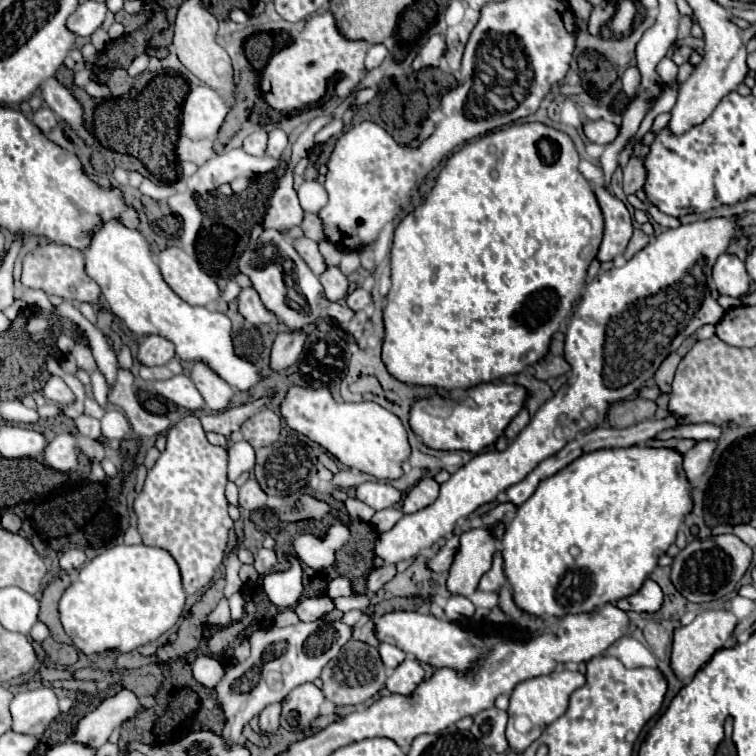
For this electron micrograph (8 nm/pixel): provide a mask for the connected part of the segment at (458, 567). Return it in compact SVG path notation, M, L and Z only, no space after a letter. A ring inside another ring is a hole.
M486 528L468 530L460 536L460 550L450 568L448 590L452 594L470 596L476 592L482 574L492 566L492 556L496 550L496 540Z

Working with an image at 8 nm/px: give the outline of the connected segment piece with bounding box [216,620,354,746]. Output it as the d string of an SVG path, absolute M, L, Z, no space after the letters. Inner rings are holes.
M320 620L310 624L298 622L286 628L274 626L268 630L254 632L250 656L244 662L228 668L226 676L216 686L218 702L226 716L226 726L222 732L224 744L236 746L244 742L242 738L244 724L248 724L266 706L274 702L282 702L296 686L304 682L314 682L316 678L320 678L324 666L334 656L338 656L338 652L352 638L352 634L354 634L354 626L348 626L340 620L338 622Z

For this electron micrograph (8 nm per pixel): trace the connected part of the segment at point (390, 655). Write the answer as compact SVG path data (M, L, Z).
M380 644L380 656L386 668L396 668L398 664L404 662L406 652L402 652L398 646L392 646L392 644Z

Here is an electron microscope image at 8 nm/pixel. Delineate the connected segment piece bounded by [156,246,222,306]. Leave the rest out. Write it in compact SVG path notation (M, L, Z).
M170 246L158 254L158 266L164 282L188 304L208 306L220 298L220 288L200 264L182 248Z

